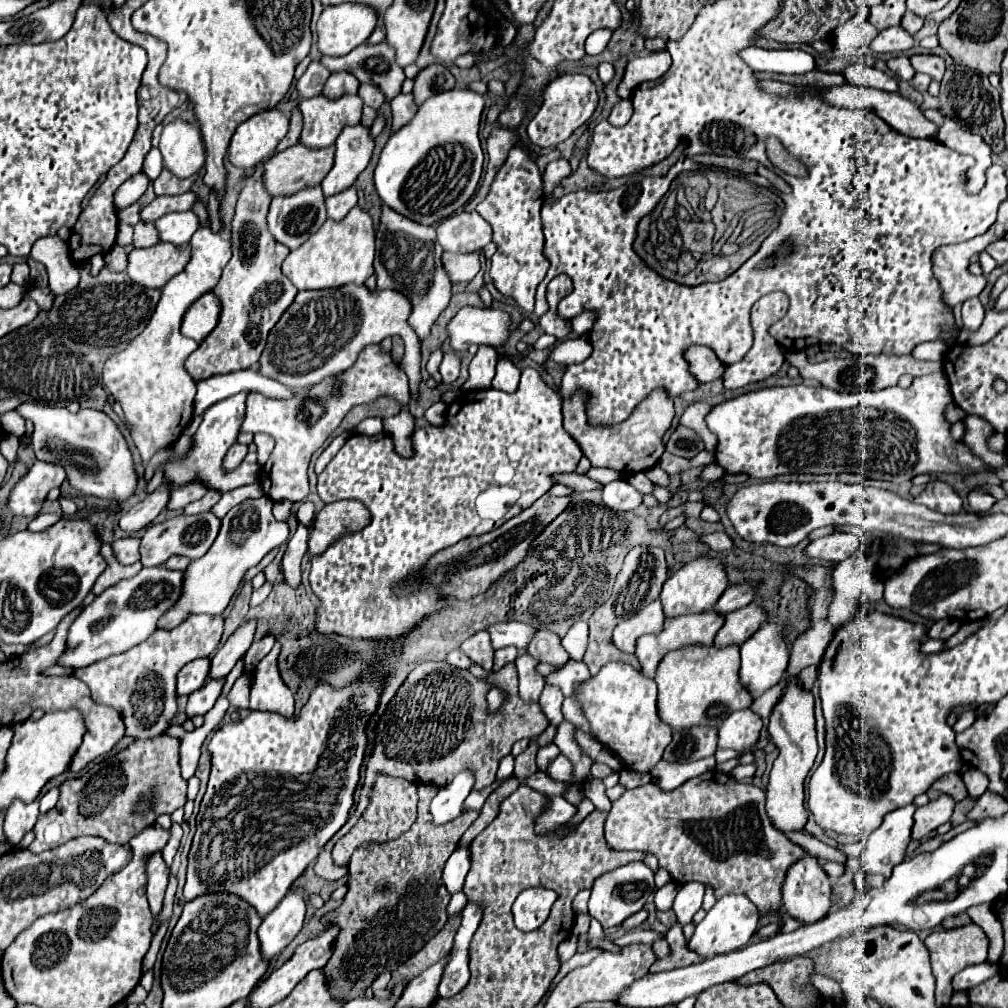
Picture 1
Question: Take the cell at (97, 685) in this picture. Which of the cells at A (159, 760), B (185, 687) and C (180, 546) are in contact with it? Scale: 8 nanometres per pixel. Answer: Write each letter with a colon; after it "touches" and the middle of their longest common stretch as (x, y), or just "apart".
A: touches (150, 739)
B: touches (183, 666)
C: apart

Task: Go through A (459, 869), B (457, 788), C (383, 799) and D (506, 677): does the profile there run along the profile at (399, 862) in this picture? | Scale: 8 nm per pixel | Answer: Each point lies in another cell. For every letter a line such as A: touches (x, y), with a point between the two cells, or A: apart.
A: touches (443, 870)
B: touches (431, 814)
C: touches (394, 837)
D: touches (428, 783)

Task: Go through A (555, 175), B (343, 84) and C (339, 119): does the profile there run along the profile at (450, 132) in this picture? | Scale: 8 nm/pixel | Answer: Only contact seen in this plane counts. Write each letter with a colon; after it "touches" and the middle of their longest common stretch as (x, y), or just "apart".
A: apart
B: apart
C: apart

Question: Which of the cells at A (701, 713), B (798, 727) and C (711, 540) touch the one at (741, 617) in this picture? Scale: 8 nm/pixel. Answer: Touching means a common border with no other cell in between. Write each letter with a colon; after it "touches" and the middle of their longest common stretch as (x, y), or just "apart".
A: touches (726, 646)
B: apart
C: apart

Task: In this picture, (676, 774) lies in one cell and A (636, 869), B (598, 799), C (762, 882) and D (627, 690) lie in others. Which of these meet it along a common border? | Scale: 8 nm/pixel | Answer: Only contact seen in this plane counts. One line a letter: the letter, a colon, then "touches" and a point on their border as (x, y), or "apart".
A: apart
B: apart
C: touches (682, 783)
D: touches (655, 764)

